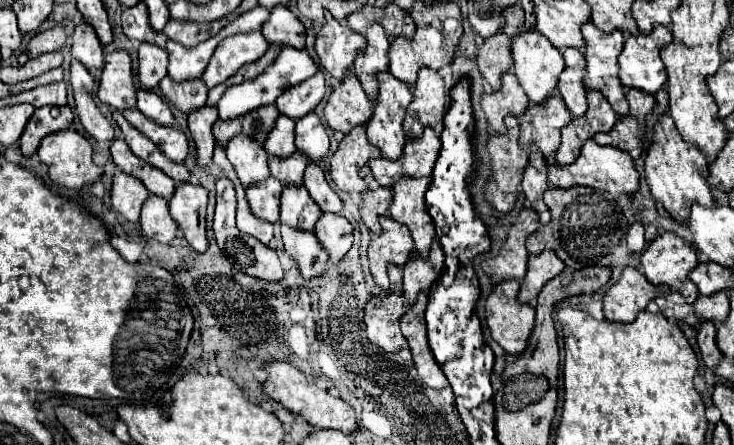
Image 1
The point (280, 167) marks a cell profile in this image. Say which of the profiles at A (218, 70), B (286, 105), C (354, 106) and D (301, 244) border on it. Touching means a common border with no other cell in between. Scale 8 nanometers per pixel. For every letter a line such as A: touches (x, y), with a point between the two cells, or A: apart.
A: apart
B: apart
C: apart
D: apart

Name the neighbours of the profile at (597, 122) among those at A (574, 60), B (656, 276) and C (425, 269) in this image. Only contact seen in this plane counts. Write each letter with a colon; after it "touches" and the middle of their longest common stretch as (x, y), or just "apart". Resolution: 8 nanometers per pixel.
A: touches (586, 107)
B: apart
C: apart

